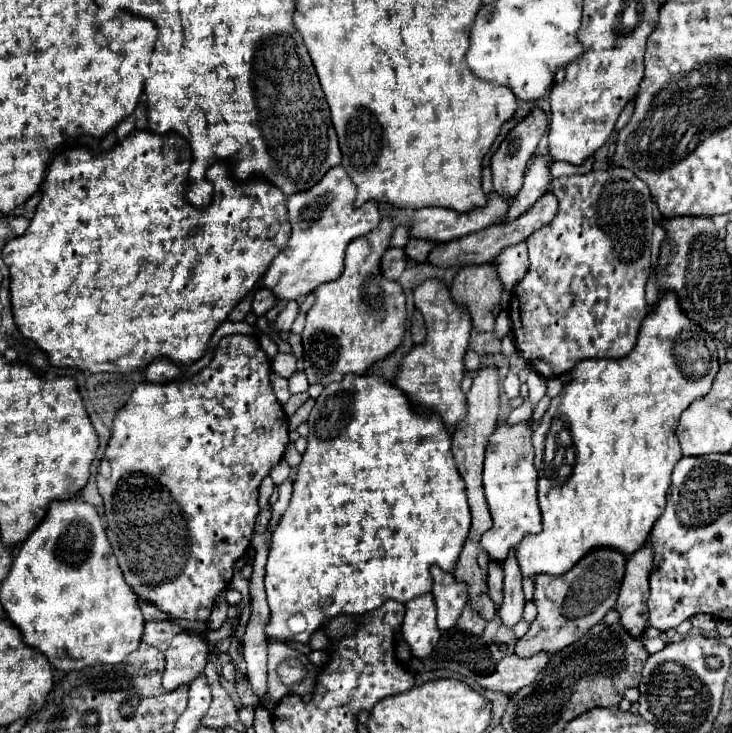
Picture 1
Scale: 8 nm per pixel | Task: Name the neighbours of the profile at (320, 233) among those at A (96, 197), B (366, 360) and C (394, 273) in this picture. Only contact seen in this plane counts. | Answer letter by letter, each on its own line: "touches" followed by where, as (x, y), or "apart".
A: touches (286, 243)
B: touches (344, 256)
C: apart

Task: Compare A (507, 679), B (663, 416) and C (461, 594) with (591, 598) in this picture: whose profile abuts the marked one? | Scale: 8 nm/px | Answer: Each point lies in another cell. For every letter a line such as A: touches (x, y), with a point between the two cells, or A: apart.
A: touches (533, 654)
B: touches (579, 560)
C: apart

